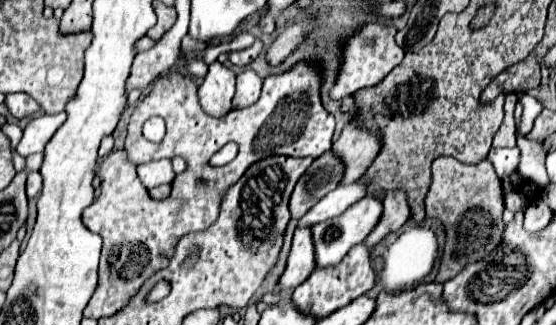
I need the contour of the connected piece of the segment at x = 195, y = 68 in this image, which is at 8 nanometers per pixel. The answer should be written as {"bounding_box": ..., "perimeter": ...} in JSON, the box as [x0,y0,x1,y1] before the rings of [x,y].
{"bounding_box":[186,58,208,77],"perimeter":[[[193,58],[186,62],[187,71],[197,77],[205,77],[208,71],[208,66],[201,59]]]}

